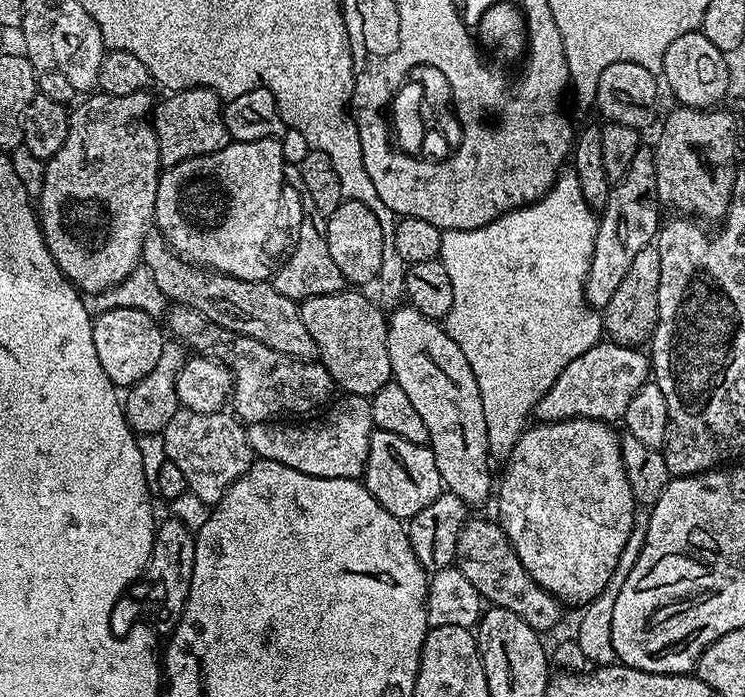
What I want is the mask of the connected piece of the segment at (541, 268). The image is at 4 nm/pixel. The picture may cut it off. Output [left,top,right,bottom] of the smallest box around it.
[439,170,605,462]

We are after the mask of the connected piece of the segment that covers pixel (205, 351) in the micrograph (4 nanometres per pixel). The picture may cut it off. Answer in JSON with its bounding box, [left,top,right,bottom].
[167,303,334,425]

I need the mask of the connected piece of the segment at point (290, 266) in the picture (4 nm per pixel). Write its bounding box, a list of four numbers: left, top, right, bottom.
[270,163,346,302]

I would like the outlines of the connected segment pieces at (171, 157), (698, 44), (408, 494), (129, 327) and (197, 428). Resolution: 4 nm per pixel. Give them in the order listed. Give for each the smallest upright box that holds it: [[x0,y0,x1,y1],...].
[[152,88,229,165],[660,30,728,108],[364,431,442,522],[93,308,166,390],[162,408,254,506]]

